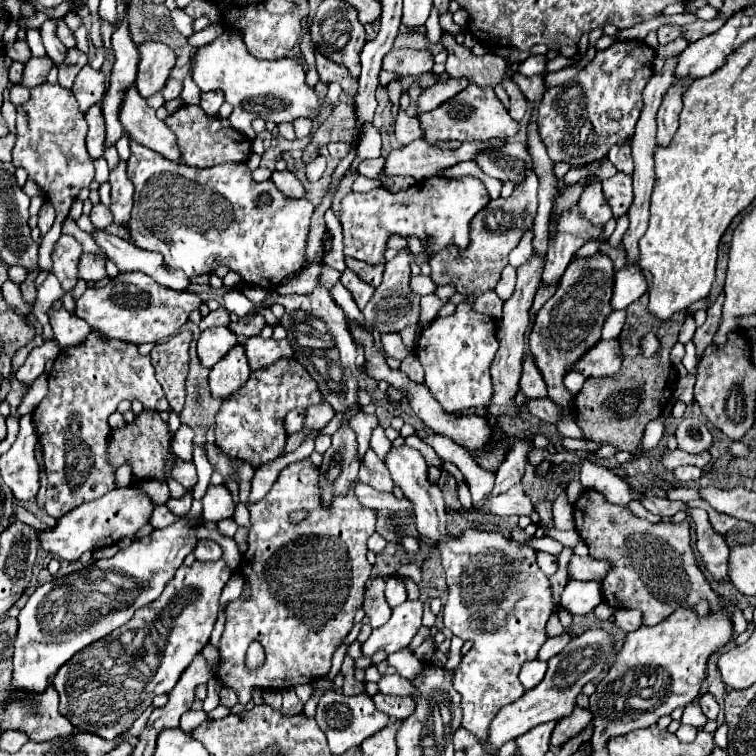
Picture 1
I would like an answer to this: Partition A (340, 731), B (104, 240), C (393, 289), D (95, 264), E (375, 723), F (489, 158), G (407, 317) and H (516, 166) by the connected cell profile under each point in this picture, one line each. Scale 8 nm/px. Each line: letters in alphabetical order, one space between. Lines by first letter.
A E
B
C G
D
F H

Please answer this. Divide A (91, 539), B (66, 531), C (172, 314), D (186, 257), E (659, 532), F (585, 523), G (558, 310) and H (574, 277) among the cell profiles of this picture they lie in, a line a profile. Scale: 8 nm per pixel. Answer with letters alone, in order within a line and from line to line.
A B
C
D
E F
G H

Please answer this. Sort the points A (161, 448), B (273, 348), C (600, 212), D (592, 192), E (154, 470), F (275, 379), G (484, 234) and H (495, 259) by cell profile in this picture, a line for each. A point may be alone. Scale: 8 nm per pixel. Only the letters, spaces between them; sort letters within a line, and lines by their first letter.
A E
B
C D
F
G H

